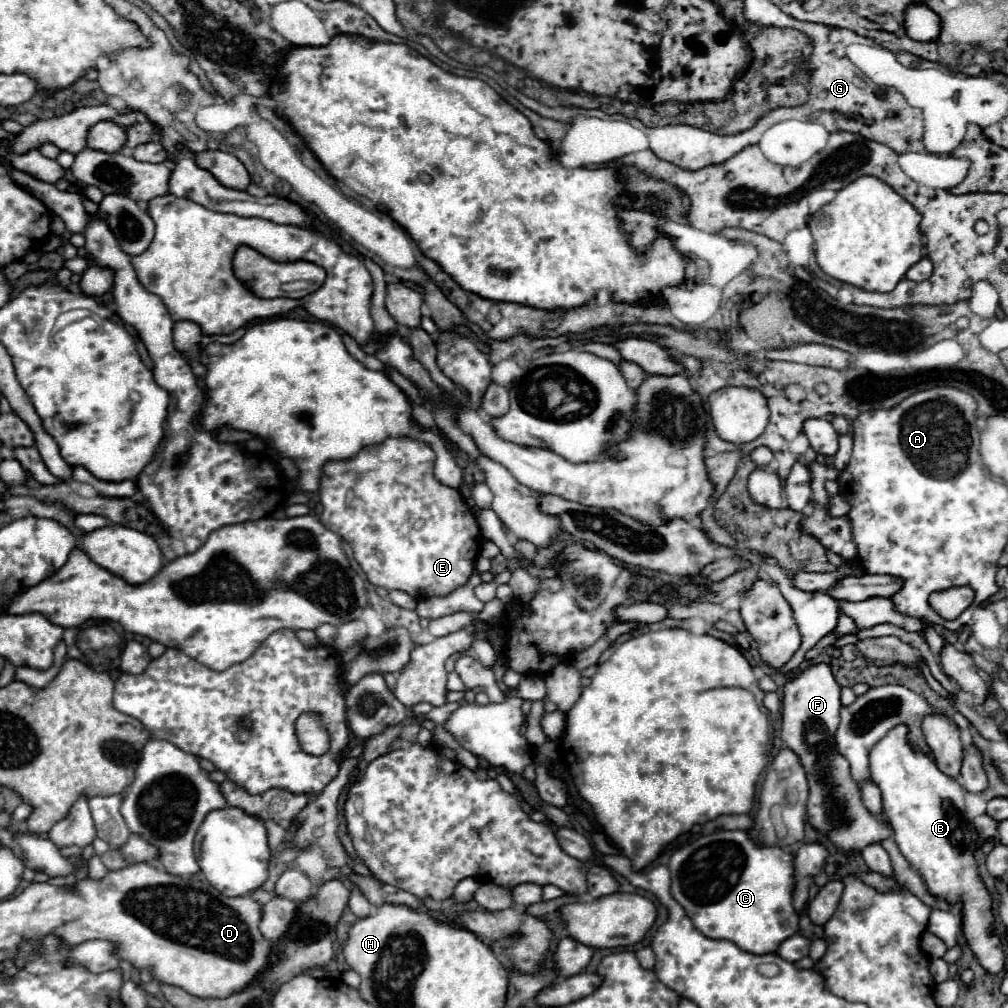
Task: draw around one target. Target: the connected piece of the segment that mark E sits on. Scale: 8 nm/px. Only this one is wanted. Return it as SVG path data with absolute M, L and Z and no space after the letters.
M387 438L377 446L363 448L353 460L329 464L325 468L327 478L319 490L323 504L321 522L351 544L355 560L367 574L367 580L387 590L403 590L417 600L449 596L465 586L473 574L481 546L481 532L473 510L459 490L447 488L435 480L433 460L435 454L425 442Z

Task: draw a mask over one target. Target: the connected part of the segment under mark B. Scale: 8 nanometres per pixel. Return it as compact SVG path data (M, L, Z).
M909 726L891 728L871 750L869 770L873 784L879 786L883 812L893 828L893 838L901 854L921 874L927 890L945 898L949 904L963 900L963 934L981 966L997 974L1003 970L1003 940L991 930L991 896L977 876L977 866L969 846L973 836L965 816L965 790L945 776L937 764L921 750L909 744Z

